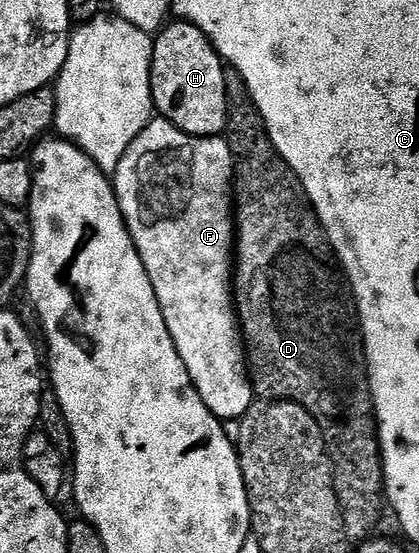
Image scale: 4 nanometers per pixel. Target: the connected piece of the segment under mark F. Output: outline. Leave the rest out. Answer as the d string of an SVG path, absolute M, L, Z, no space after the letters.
M156 116L152 118L141 136L127 150L121 160L121 164L115 169L113 175L115 194L119 198L119 207L123 213L123 219L127 222L127 230L131 233L131 239L139 250L141 260L147 269L151 283L155 288L155 295L161 304L165 322L173 336L173 342L187 368L187 374L191 377L195 391L201 396L201 400L212 410L215 417L220 420L227 418L242 419L256 401L255 391L251 388L249 377L249 363L247 352L239 324L239 316L233 293L233 255L237 250L237 207L235 205L235 154L231 150L231 143L226 137L194 138L181 128L177 128L168 118Z

